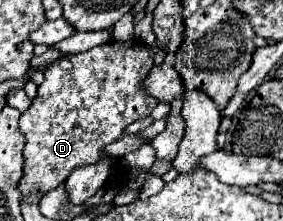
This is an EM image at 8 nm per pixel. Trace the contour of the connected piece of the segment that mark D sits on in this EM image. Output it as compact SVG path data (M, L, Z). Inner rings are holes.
M109 42L67 56L71 58L57 60L43 72L45 80L37 90L37 98L19 118L19 128L27 138L21 194L31 190L49 192L65 182L73 168L101 160L101 148L119 140L125 126L157 106L157 100L141 90L141 80L153 68L151 48L143 42Z

